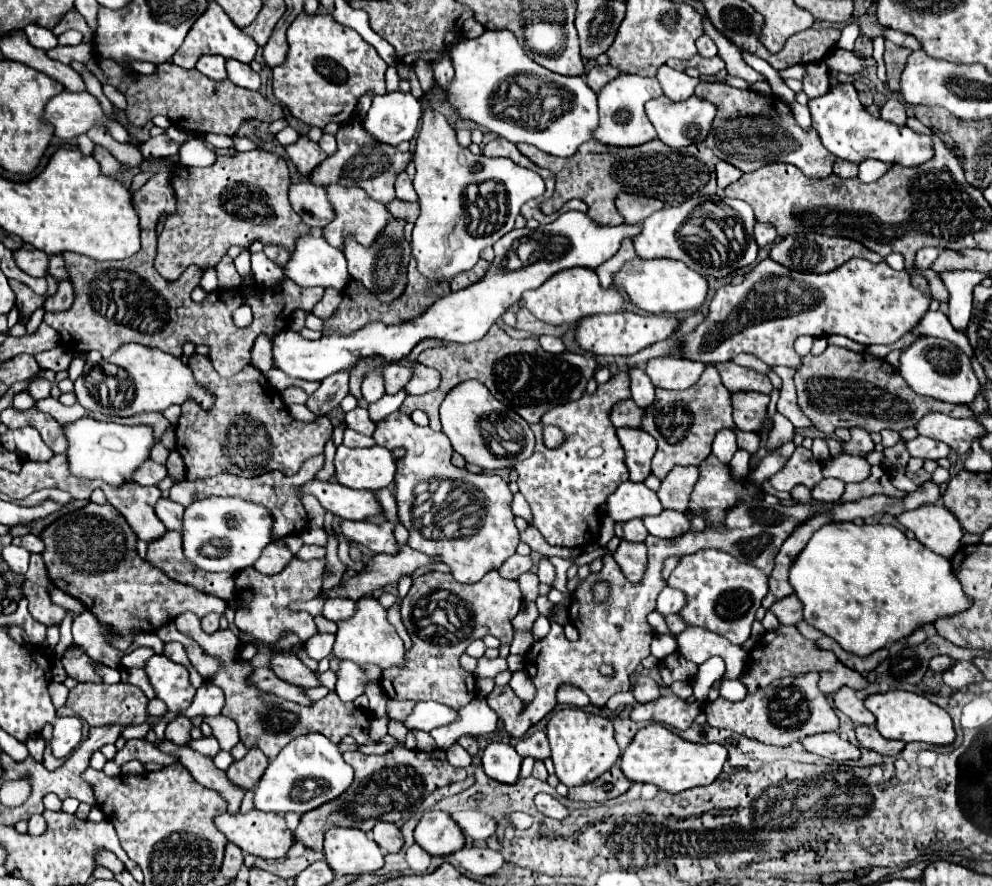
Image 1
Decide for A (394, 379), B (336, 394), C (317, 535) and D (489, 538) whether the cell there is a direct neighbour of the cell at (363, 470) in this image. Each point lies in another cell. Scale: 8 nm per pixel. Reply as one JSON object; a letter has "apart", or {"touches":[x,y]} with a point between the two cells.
{"A":"apart","B":"apart","C":"apart","D":{"touches":[395,473]}}

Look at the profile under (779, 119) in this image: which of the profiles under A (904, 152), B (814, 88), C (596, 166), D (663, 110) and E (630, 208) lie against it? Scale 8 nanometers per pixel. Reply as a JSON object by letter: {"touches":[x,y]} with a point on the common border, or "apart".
{"A":{"touches":[823,144]},"B":"apart","C":{"touches":[712,150]},"D":{"touches":[715,114]},"E":"apart"}

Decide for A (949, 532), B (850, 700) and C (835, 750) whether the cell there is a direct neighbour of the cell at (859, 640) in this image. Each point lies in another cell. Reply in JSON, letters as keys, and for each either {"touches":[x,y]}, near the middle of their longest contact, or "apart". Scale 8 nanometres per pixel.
{"A":{"touches":[931,549]},"B":"apart","C":"apart"}

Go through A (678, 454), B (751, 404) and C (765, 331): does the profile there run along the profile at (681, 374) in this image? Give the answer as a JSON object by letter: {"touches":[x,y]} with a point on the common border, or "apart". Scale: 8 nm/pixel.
{"A":{"touches":[685,388]},"B":"apart","C":{"touches":[695,359]}}

